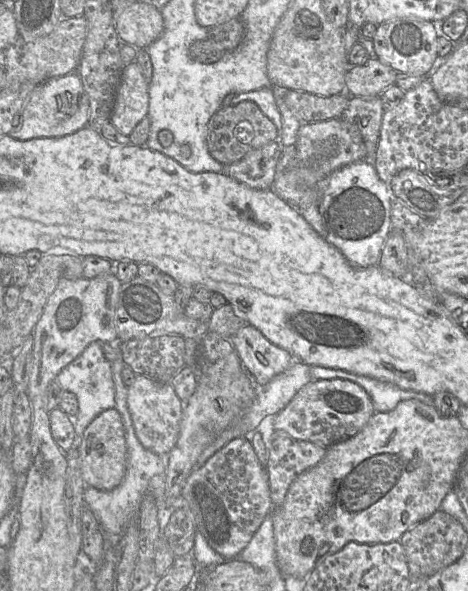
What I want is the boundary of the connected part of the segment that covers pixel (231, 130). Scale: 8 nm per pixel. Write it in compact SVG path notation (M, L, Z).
M252 101L236 106L221 107L209 120L207 145L210 155L222 165L241 160L248 152L279 140L279 131L273 122Z

